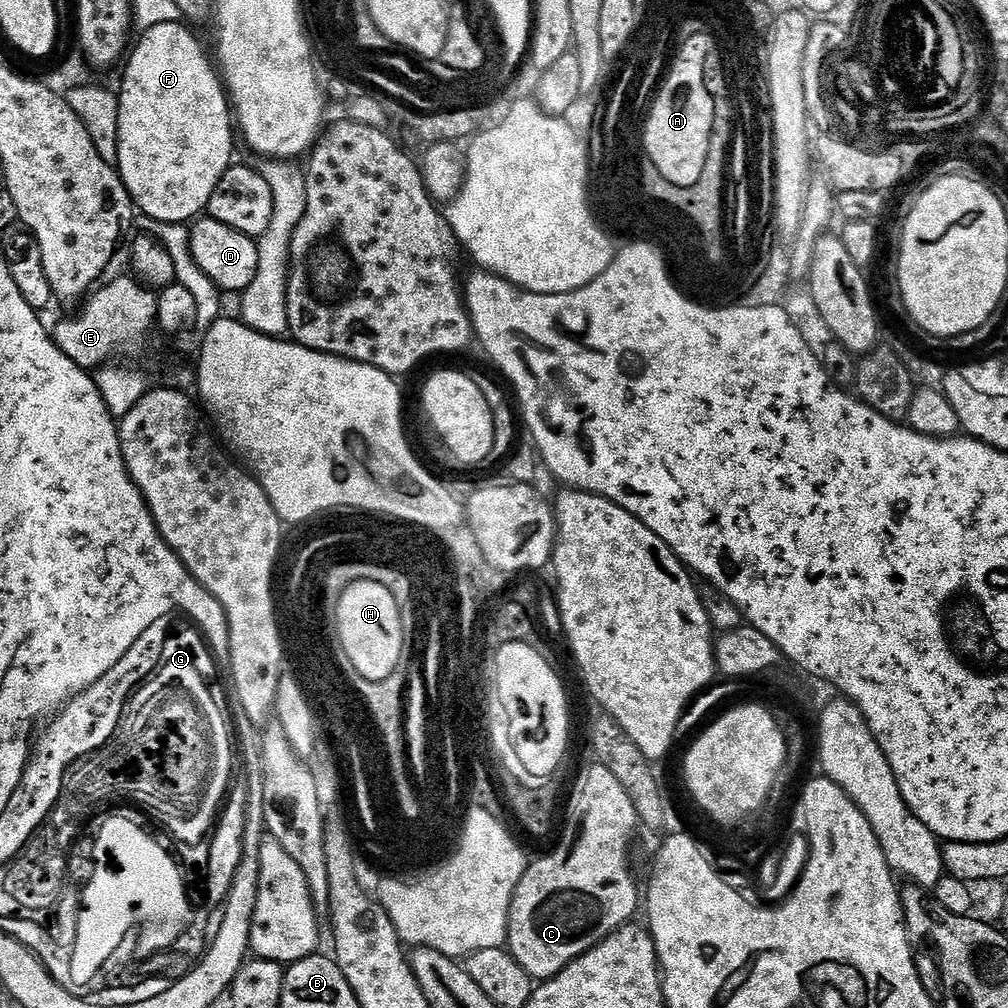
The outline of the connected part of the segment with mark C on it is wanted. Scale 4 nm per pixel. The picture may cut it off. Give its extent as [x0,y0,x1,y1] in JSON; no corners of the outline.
[506,762,642,982]

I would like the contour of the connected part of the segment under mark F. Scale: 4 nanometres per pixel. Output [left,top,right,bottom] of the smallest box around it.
[114,22,234,224]

